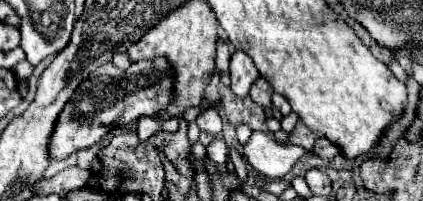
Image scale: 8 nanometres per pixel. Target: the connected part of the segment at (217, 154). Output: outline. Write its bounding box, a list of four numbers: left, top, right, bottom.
[206,138,228,164]

